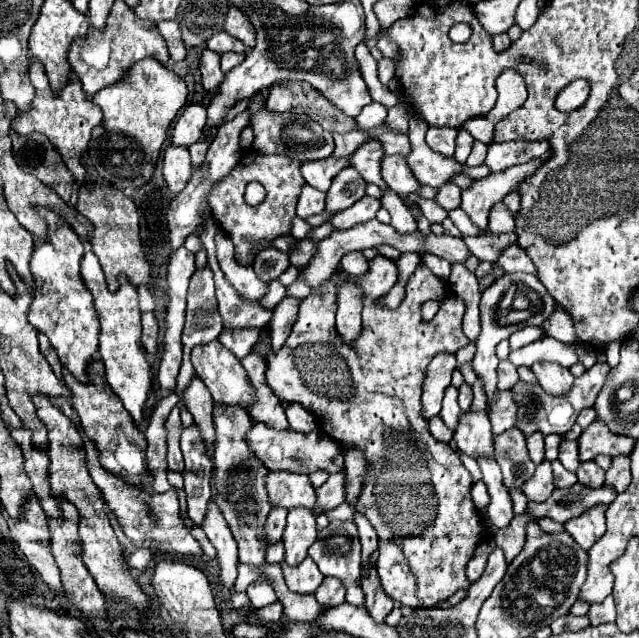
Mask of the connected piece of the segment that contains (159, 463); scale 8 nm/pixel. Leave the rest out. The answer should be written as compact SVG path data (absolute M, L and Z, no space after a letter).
M175 393L163 397L151 419L149 419L149 427L145 431L145 437L147 437L147 467L151 471L151 475L155 477L153 481L153 491L159 491L159 489L173 489L177 491L179 495L179 503L181 503L181 517L183 519L189 519L187 515L187 499L185 499L185 491L183 489L177 489L173 487L169 481L167 481L167 431L165 431L165 421L171 413L171 409L179 403L179 397Z

